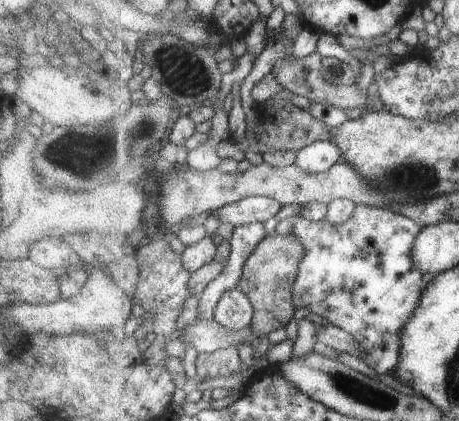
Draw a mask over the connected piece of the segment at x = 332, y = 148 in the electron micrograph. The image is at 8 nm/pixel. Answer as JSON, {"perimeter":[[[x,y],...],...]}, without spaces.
{"perimeter":[[[319,141],[297,152],[295,164],[307,172],[321,174],[339,163],[342,156],[342,150],[337,144]]]}

